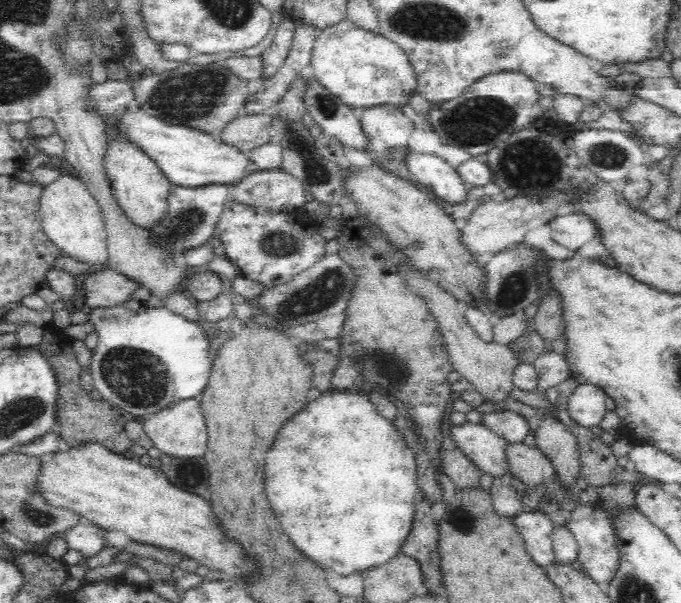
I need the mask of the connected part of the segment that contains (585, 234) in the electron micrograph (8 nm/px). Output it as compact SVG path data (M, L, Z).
M582 212L552 218L545 230L554 242L573 251L592 238L599 237L596 223Z

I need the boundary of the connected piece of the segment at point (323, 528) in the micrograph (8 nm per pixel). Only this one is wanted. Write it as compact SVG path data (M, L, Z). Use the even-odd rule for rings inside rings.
M361 387L350 391L331 389L320 394L318 398L309 400L297 413L294 413L294 418L290 418L282 426L282 430L278 430L274 444L266 452L264 474L267 501L274 511L280 528L290 537L300 552L303 552L306 557L323 569L332 569L334 572L346 576L356 571L362 572L380 566L400 552L402 543L412 528L416 497L419 494L415 455L407 446L403 434L398 432L392 421L378 413L373 402L364 394Z

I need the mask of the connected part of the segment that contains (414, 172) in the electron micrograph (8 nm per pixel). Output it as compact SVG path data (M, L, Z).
M408 150L404 162L412 181L420 188L434 192L444 203L460 204L468 198L468 187L456 168L435 154L422 154Z

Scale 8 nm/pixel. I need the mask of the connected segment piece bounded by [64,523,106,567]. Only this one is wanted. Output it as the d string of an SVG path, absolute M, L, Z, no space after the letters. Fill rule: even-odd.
M78 523L66 532L64 539L69 549L77 550L83 556L80 564L86 567L89 557L98 554L105 547L105 533L106 530L94 524L83 525Z

